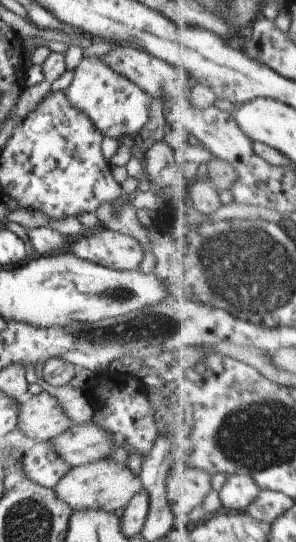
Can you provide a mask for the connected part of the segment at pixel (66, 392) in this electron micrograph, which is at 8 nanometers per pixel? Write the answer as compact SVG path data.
M46 361L41 363L41 365L35 366L35 374L37 377L37 384L41 386L43 392L53 395L59 405L63 407L63 411L69 415L69 419L75 423L75 426L85 423L85 421L90 421L94 416L93 409L84 396L81 388L73 387L73 385L64 385L61 387L54 387L49 385L45 379L43 379L43 368Z

